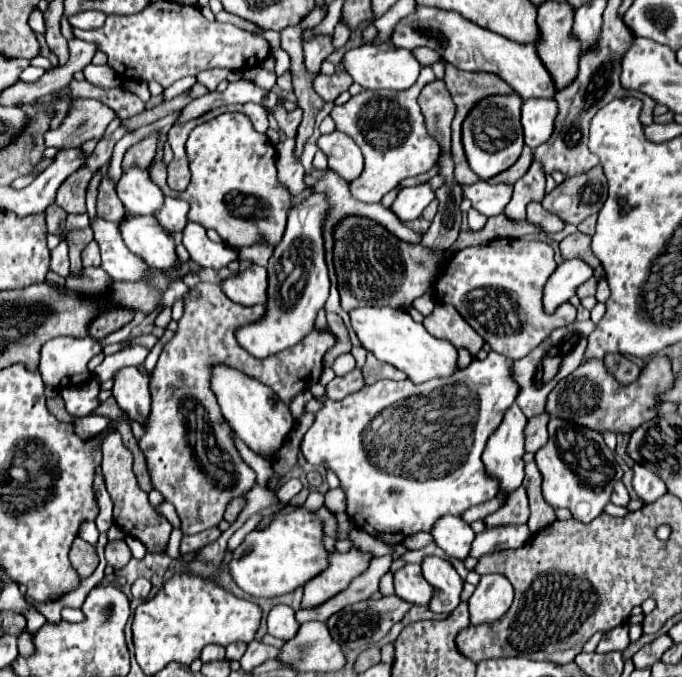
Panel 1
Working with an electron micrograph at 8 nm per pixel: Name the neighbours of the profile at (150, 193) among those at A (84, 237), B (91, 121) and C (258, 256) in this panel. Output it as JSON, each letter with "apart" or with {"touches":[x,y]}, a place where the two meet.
{"A":"apart","B":"apart","C":"apart"}

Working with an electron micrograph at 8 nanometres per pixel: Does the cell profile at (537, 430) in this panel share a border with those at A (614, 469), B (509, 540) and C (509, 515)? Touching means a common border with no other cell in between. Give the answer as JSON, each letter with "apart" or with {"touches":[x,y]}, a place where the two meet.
{"A":{"touches":[548,436]},"B":"apart","C":"apart"}

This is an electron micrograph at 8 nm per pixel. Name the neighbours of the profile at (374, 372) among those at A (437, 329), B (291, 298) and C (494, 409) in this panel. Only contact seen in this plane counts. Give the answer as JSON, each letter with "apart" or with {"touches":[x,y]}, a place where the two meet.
{"A":"apart","B":"apart","C":{"touches":[385,378]}}

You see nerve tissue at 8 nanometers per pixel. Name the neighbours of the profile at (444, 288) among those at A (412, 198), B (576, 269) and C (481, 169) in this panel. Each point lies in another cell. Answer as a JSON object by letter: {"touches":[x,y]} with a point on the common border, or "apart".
{"A":"apart","B":{"touches":[543,293]},"C":"apart"}

